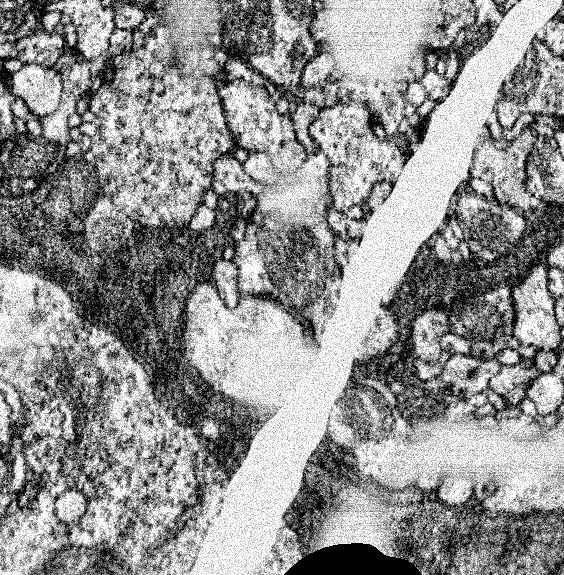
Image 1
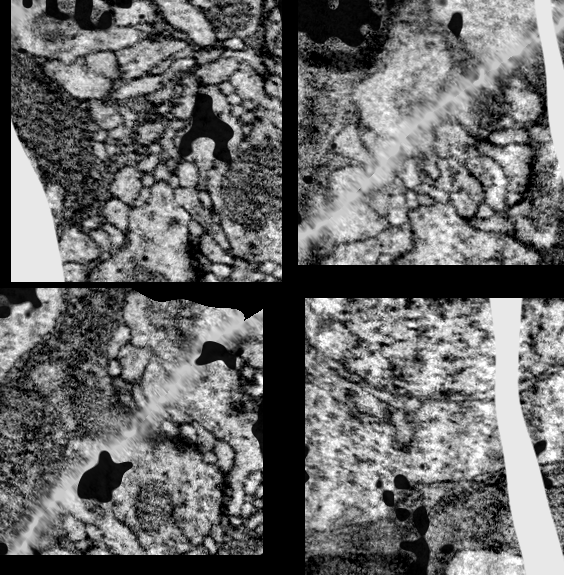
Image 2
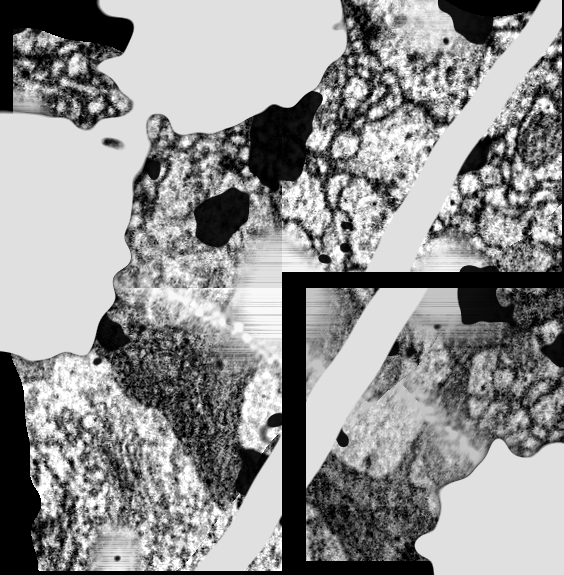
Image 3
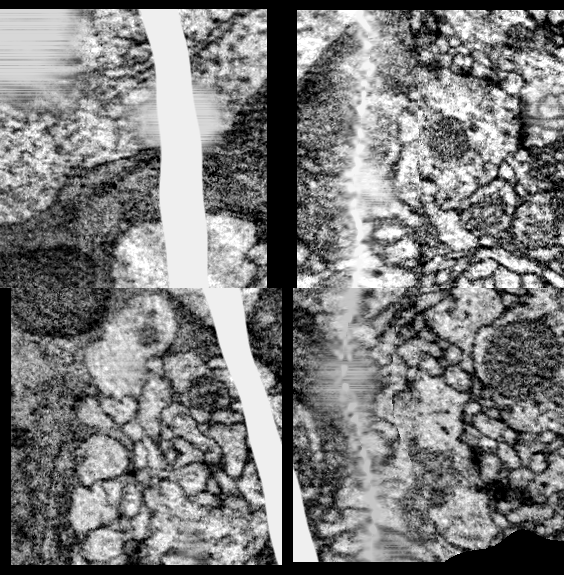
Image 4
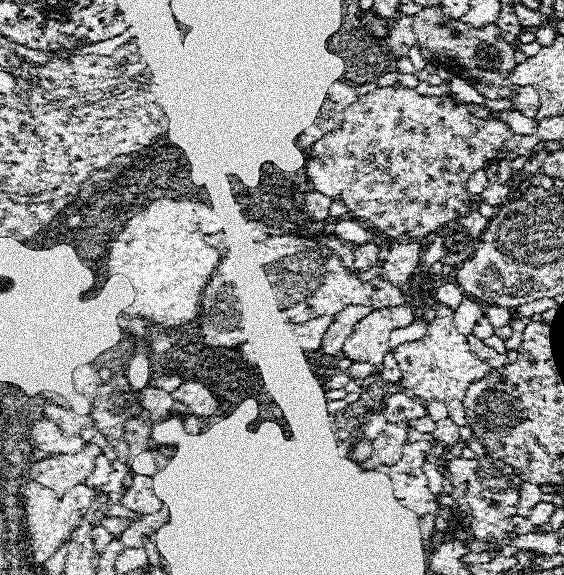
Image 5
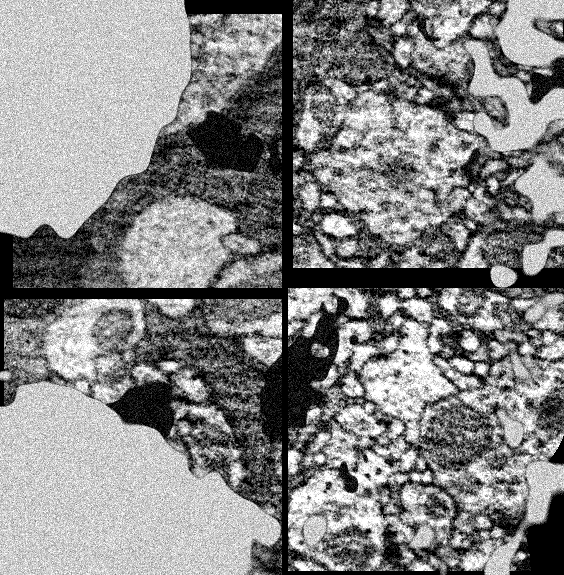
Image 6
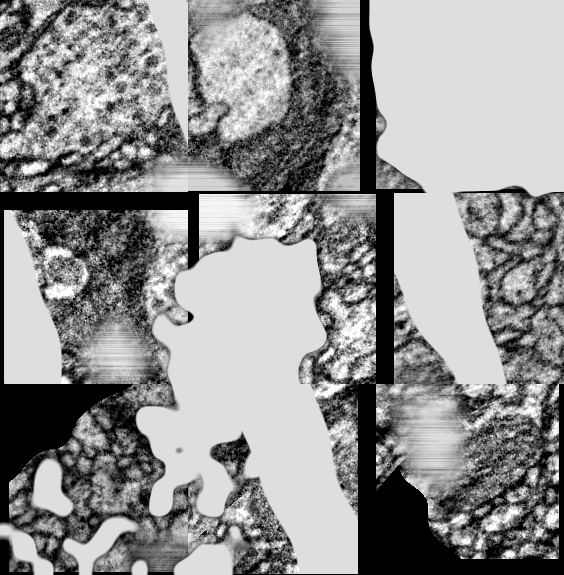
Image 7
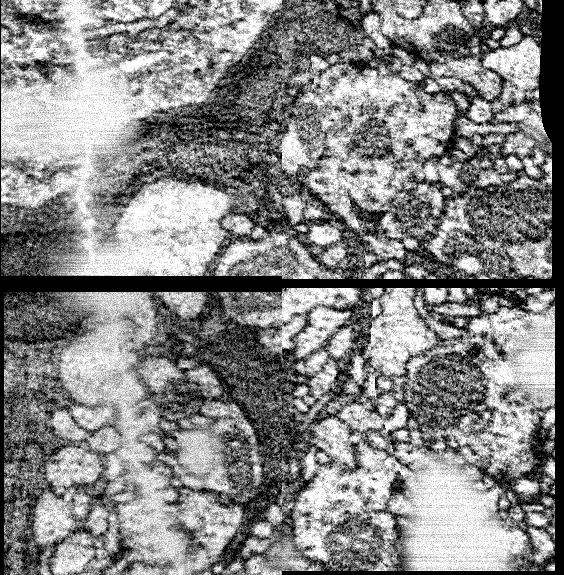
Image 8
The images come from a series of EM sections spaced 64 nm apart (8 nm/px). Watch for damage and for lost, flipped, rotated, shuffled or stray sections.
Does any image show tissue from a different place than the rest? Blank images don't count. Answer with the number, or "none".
none

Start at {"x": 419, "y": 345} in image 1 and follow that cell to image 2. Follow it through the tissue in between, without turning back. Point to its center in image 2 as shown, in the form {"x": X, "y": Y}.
{"x": 527, "y": 105}

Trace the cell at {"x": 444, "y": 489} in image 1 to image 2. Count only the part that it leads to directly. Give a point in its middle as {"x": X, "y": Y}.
{"x": 349, "y": 143}

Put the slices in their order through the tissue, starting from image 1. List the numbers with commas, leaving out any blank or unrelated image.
1, 3, 7, 5, 6, 8, 4, 2

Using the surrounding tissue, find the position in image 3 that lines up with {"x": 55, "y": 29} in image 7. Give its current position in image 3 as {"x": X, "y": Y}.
{"x": 276, "y": 227}

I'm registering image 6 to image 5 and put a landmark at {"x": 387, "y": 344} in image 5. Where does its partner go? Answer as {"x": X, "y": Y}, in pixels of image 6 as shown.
{"x": 349, "y": 356}

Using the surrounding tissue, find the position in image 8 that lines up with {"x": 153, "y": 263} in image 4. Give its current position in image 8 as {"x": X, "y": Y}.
{"x": 162, "y": 227}

